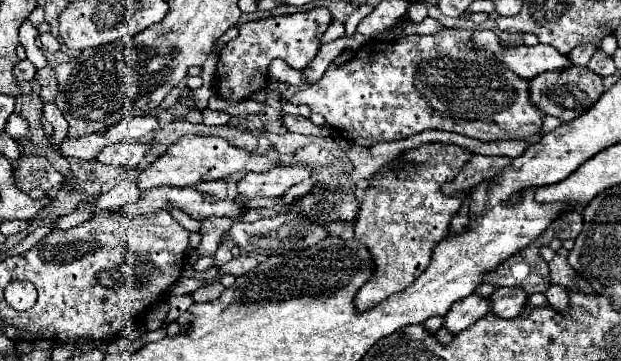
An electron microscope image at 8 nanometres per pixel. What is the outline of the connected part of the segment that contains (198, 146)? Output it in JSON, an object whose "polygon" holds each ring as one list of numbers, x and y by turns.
{"polygon":[[182,136,178,138,160,158,156,158,148,168,144,168,138,176,140,192,156,186,196,186,204,180,224,180,232,176,238,170,250,170,250,172,266,172,268,168,274,168,276,164,266,160,264,156,248,154,240,148,232,148,226,140,220,140,216,136]]}

